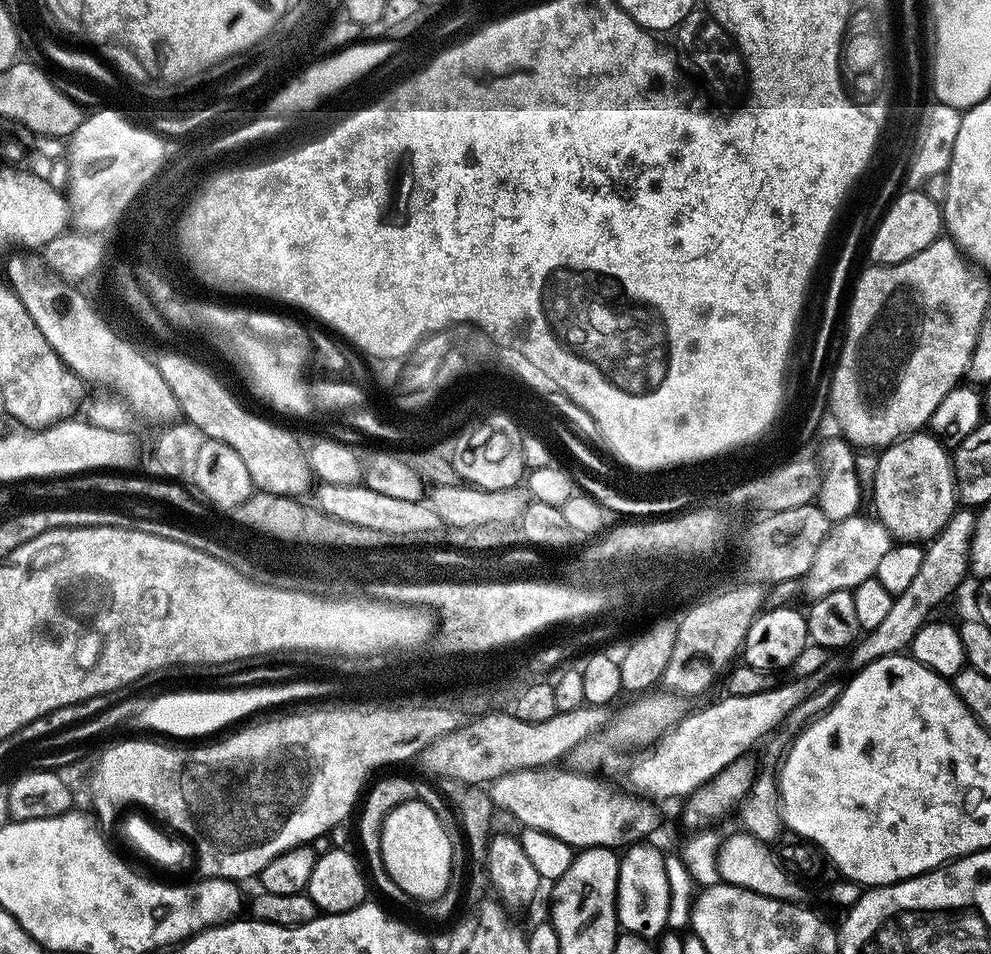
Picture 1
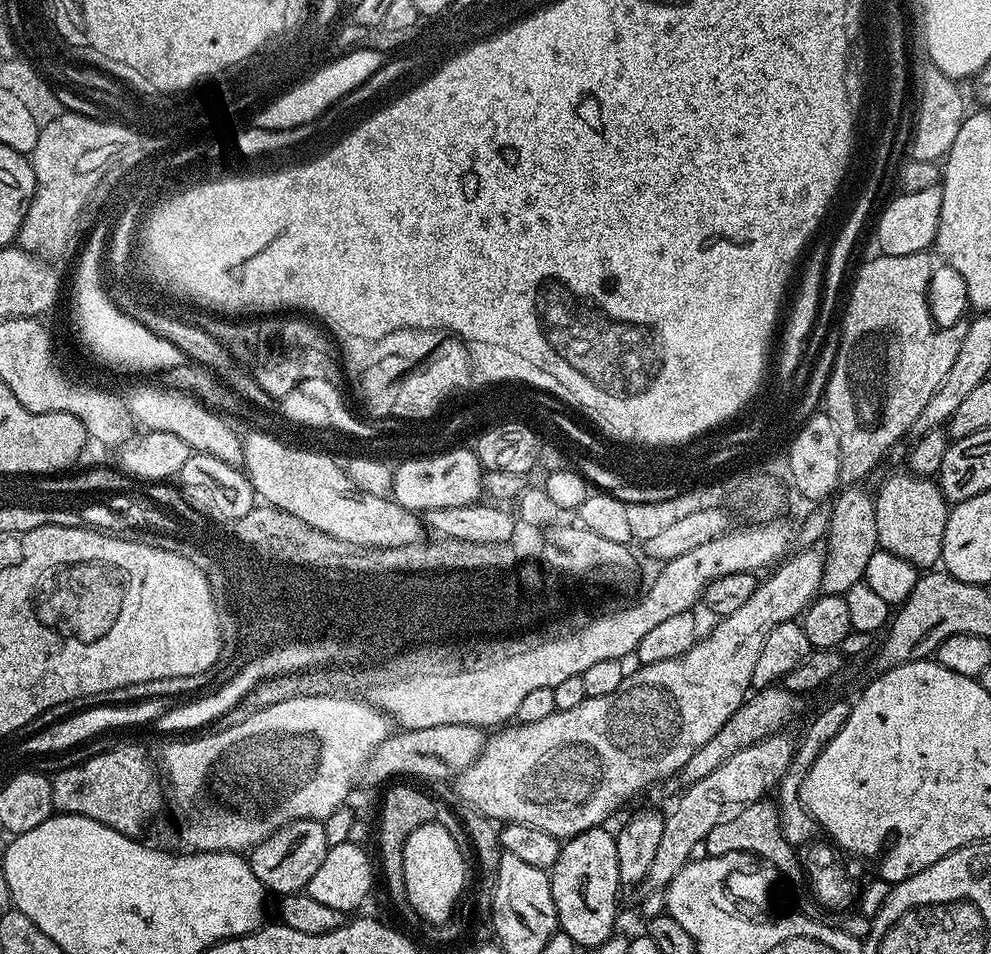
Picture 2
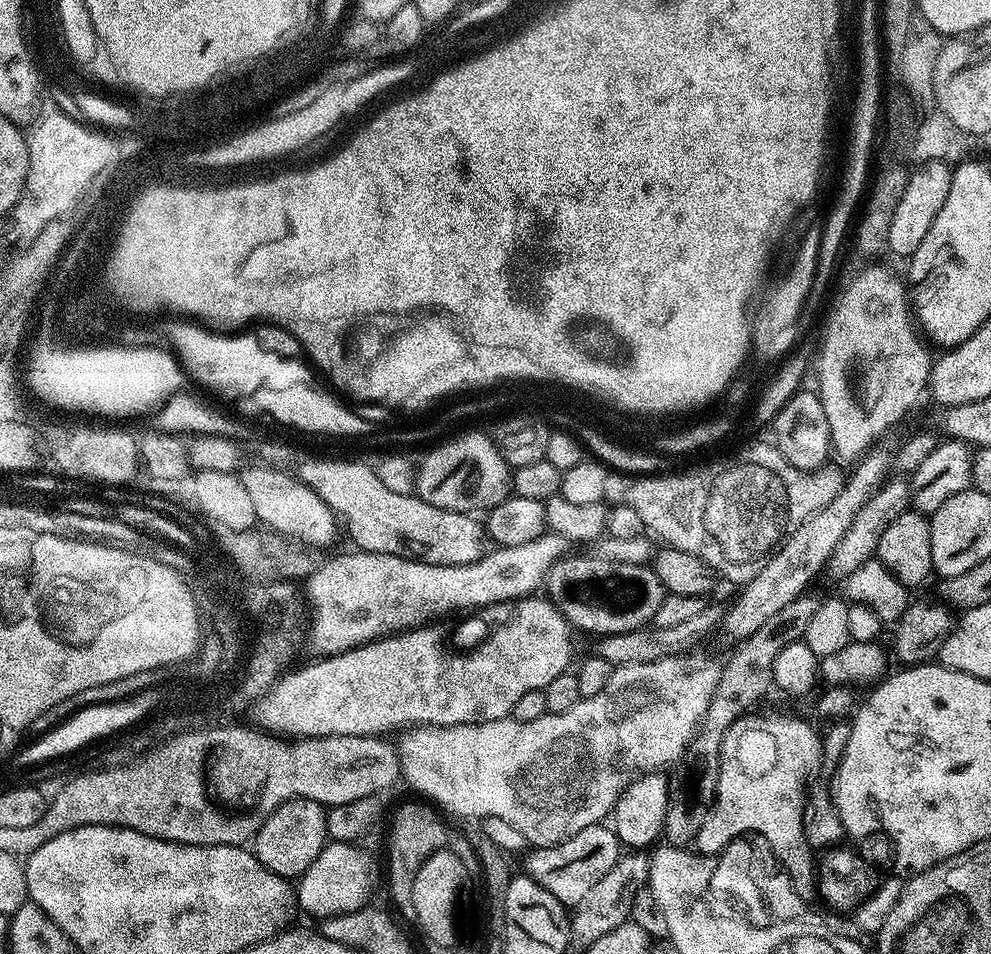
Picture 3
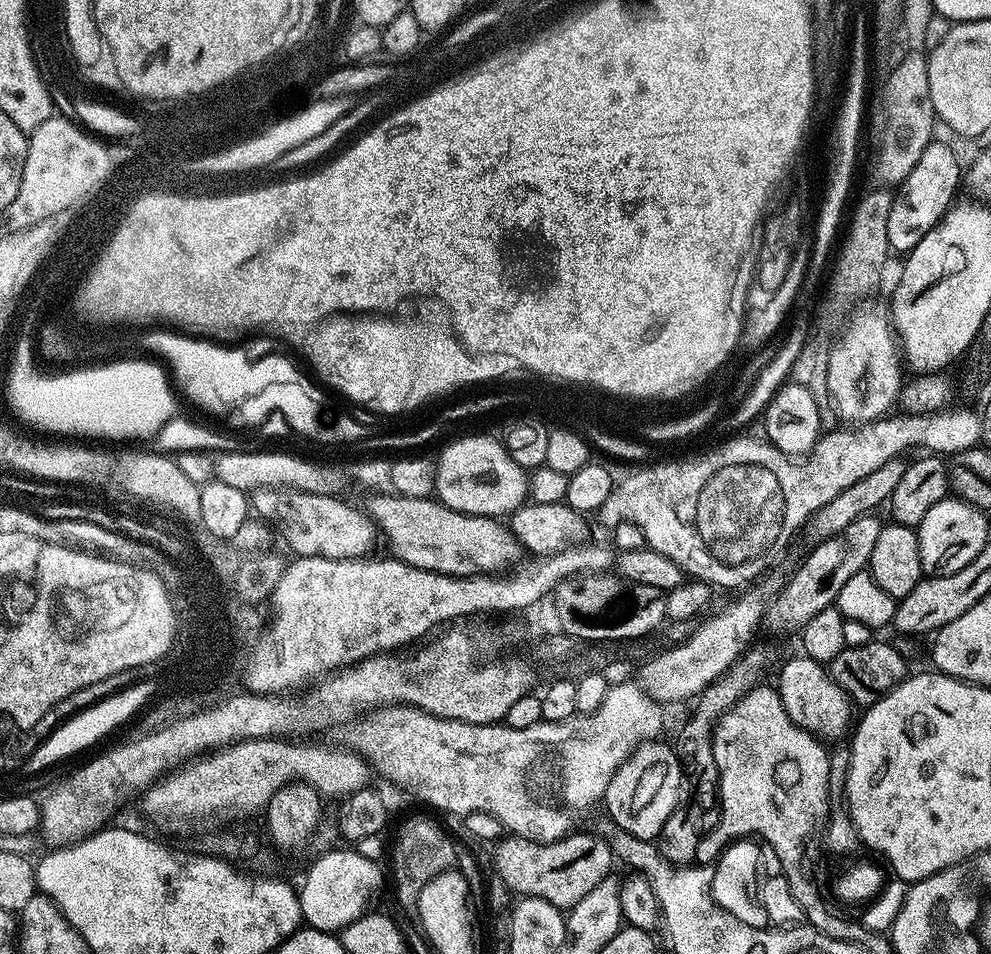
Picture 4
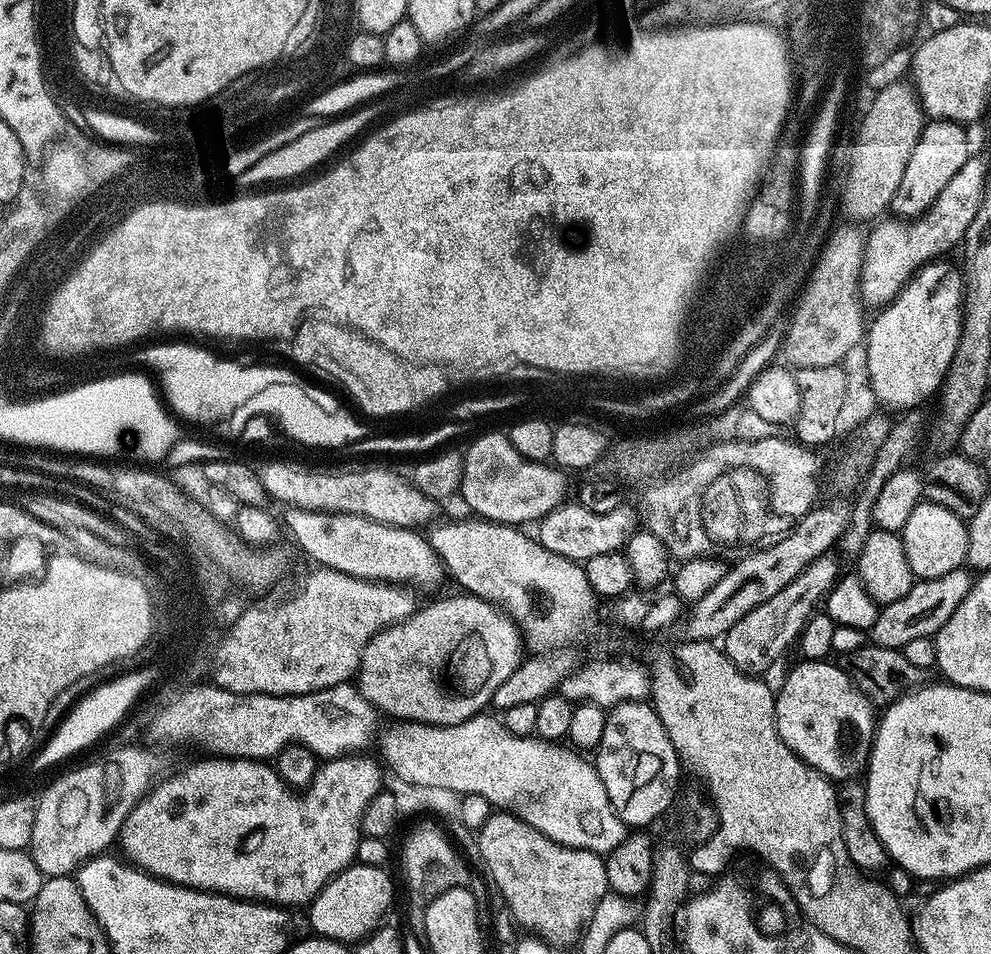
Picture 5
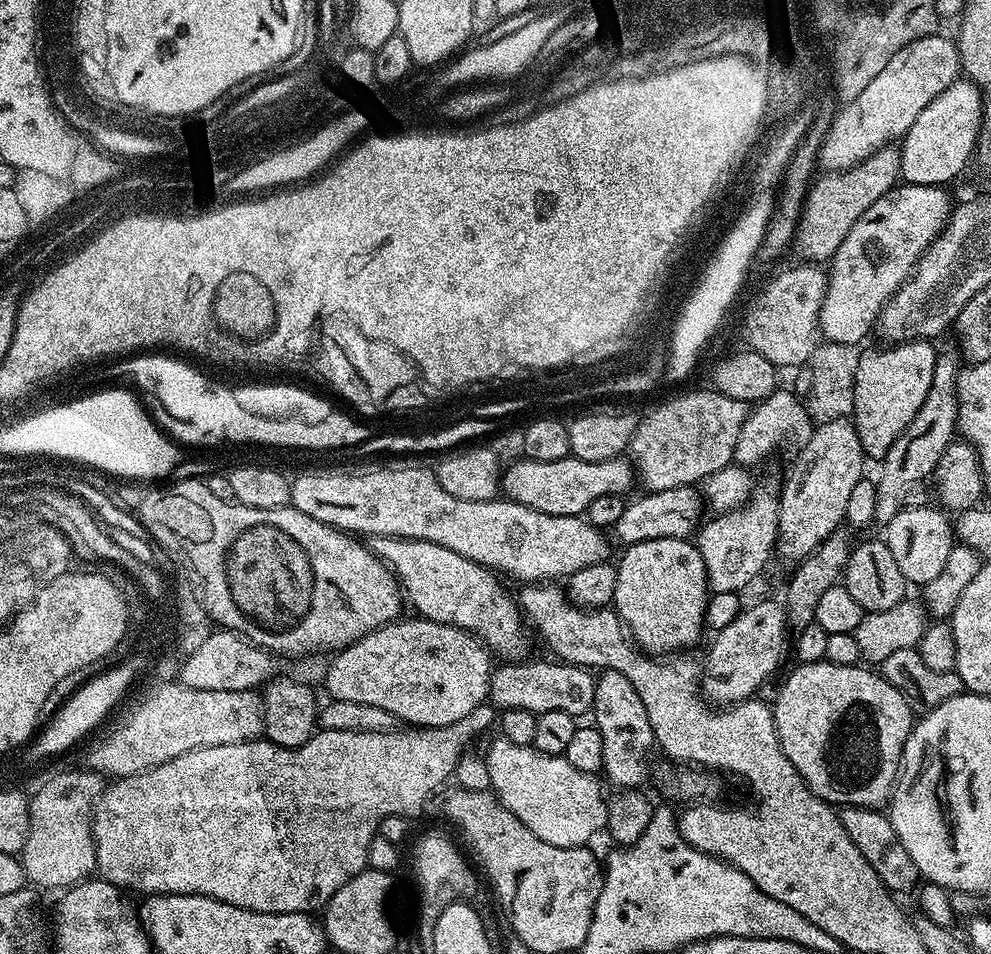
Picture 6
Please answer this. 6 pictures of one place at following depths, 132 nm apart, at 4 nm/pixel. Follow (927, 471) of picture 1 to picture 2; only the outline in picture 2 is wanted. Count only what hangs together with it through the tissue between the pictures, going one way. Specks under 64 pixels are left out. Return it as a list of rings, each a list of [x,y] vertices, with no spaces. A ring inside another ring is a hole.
[[[901,470],[884,480],[880,489],[875,489],[876,521],[878,522],[878,545],[883,551],[906,558],[918,570],[932,570],[941,563],[942,538],[946,534],[946,522],[950,511],[949,501],[944,499],[939,483],[927,476]]]

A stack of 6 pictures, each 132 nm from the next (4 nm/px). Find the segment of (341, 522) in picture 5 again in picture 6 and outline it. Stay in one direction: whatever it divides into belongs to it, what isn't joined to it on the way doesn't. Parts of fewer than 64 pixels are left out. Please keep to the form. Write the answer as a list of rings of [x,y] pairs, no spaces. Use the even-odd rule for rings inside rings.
[[[373,536],[370,547],[373,554],[392,571],[405,601],[416,607],[414,612],[417,617],[424,617],[425,620],[446,626],[464,628],[472,632],[488,648],[493,657],[504,656],[500,658],[508,662],[515,661],[527,653],[524,651],[528,648],[530,629],[524,613],[520,611],[517,597],[513,593],[511,596],[500,585],[501,577],[492,569],[484,568],[470,558],[462,558],[462,554],[454,554],[454,550],[446,550],[446,546],[438,546],[434,542],[425,540],[404,540],[401,536]]]

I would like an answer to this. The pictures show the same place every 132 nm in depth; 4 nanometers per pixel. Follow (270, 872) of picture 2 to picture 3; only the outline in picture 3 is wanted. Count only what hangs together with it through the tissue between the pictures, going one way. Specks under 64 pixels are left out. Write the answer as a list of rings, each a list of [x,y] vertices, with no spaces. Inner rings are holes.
[[[297,798],[280,804],[266,817],[264,824],[256,831],[254,851],[258,862],[262,862],[266,870],[285,878],[299,878],[316,861],[327,843],[325,805]]]

